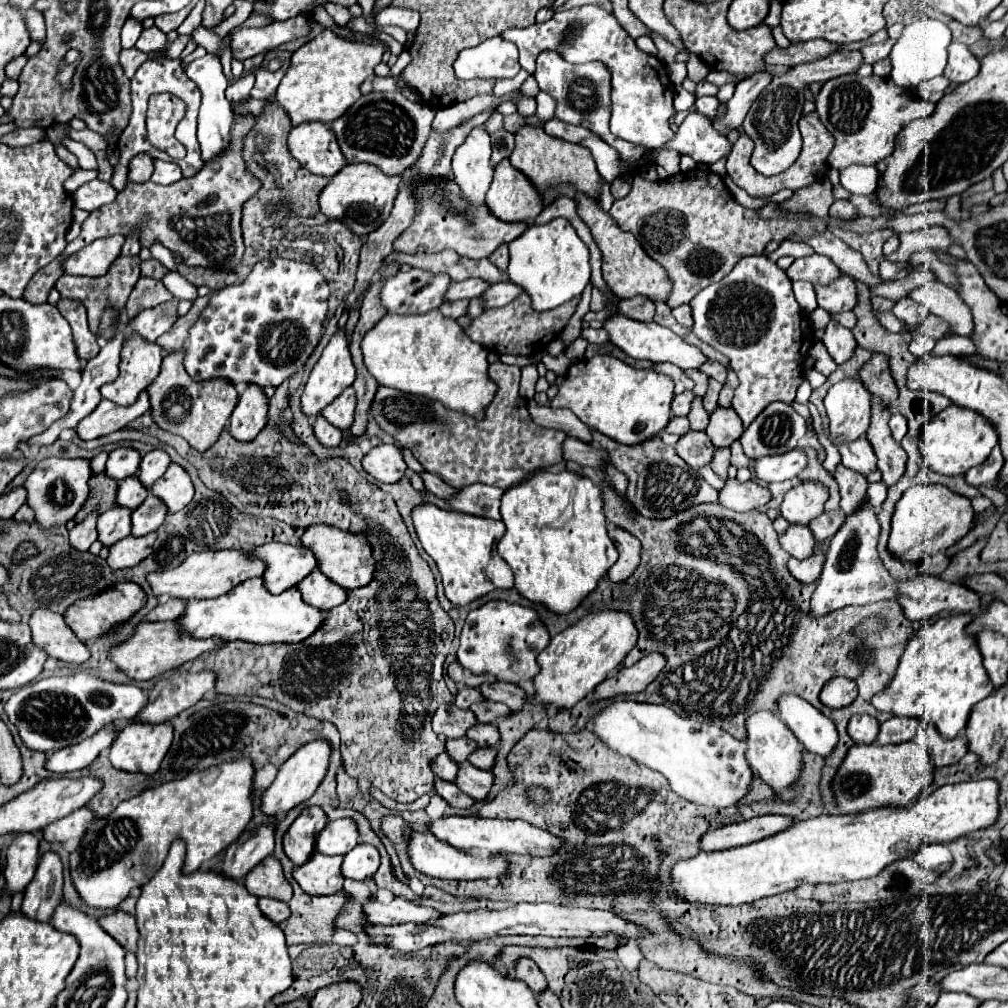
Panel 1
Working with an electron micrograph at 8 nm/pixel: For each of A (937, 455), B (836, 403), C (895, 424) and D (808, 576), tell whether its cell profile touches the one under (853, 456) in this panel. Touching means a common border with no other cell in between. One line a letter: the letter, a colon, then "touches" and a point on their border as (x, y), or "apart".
A: apart
B: touches (851, 441)
C: apart
D: apart

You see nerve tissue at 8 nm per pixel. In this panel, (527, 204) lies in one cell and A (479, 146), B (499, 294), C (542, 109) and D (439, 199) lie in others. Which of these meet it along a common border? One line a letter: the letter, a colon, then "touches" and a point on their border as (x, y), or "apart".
A: touches (490, 184)
B: apart
C: apart
D: touches (502, 219)

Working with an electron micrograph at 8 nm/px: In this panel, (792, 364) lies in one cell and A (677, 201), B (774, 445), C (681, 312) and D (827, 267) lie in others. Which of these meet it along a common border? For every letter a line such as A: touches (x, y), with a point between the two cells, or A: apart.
A: touches (727, 274)
B: touches (764, 409)
C: touches (692, 315)
D: touches (787, 276)

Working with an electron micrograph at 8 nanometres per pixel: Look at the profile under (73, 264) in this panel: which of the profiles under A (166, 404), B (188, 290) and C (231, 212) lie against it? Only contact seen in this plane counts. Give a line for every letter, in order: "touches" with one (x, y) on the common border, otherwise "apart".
A: apart
B: apart
C: touches (89, 244)

